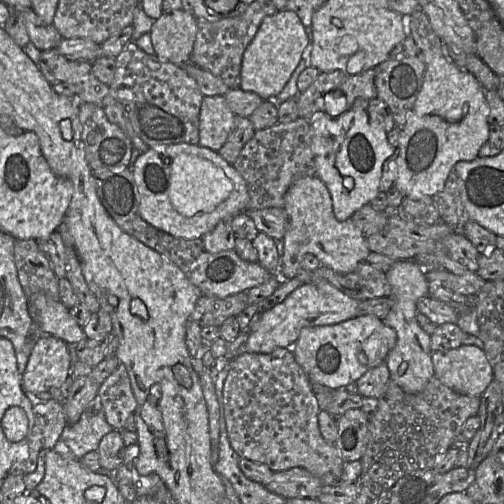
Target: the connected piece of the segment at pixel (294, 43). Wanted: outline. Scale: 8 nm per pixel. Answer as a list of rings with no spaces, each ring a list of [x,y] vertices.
[[[283,9],[265,17],[243,54],[240,89],[256,93],[264,101],[274,100],[298,66],[307,45],[304,26],[295,12]]]

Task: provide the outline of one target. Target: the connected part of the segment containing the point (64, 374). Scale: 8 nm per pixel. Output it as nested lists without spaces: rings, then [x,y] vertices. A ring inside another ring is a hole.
[[[44,334],[32,348],[22,374],[22,387],[26,394],[48,392],[64,383],[71,372],[70,346],[57,337]]]

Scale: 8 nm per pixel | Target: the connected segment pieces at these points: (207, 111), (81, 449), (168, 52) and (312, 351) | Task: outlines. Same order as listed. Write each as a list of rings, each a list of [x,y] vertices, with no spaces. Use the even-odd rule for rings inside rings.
[[[204,96],[199,116],[199,145],[218,152],[234,127],[234,118],[224,96]]]
[[[98,397],[89,407],[91,412],[85,410],[78,422],[67,424],[60,437],[76,459],[81,459],[88,452],[96,451],[102,438],[114,430],[105,419]]]
[[[184,9],[163,12],[150,31],[156,56],[176,65],[190,63],[198,24],[196,17]]]
[[[359,315],[344,322],[304,328],[292,347],[292,353],[298,365],[308,376],[310,382],[316,382],[331,389],[340,389],[350,383],[356,383],[367,371],[383,362],[396,344],[396,332],[386,326],[374,315]],[[358,353],[366,354],[367,365],[358,361]]]

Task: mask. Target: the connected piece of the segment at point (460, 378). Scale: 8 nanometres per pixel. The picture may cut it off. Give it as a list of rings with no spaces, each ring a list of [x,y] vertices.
[[[473,345],[432,352],[431,360],[434,376],[459,394],[480,397],[494,378],[485,352]]]

